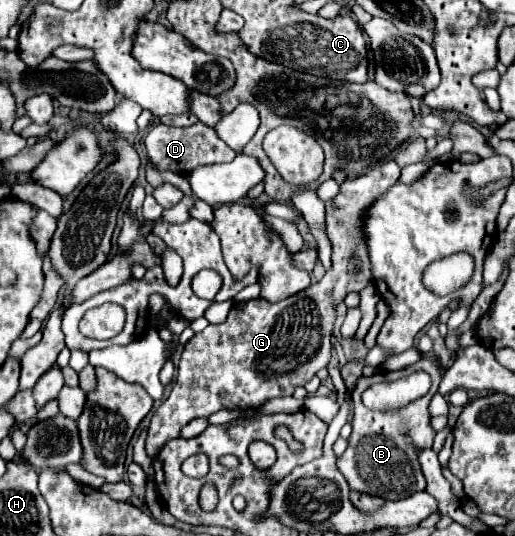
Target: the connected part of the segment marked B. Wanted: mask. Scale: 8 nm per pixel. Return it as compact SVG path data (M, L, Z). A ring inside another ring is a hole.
M427 358L419 360L417 364L401 370L401 372L377 372L369 378L365 376L359 380L359 384L353 392L353 406L355 406L353 434L349 436L349 446L347 446L345 454L337 460L337 466L339 466L341 474L345 476L351 490L379 496L383 500L403 500L415 492L425 490L425 480L423 480L423 472L417 462L415 448L431 448L433 445L436 432L431 426L431 414L427 410L427 406L429 406L433 394L437 392L439 382L441 382L439 368L433 360L427 360ZM417 370L425 370L433 382L425 396L409 402L407 406L403 406L399 410L371 410L361 402L361 394L365 392L365 388L369 388L377 382L385 382L385 378L407 376Z

